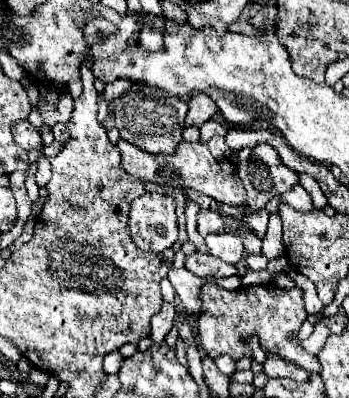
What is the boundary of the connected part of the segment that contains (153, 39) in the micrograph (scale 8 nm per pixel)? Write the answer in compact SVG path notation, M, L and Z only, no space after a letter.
M143 32L141 34L141 46L149 50L157 50L163 46L163 36L159 32Z

